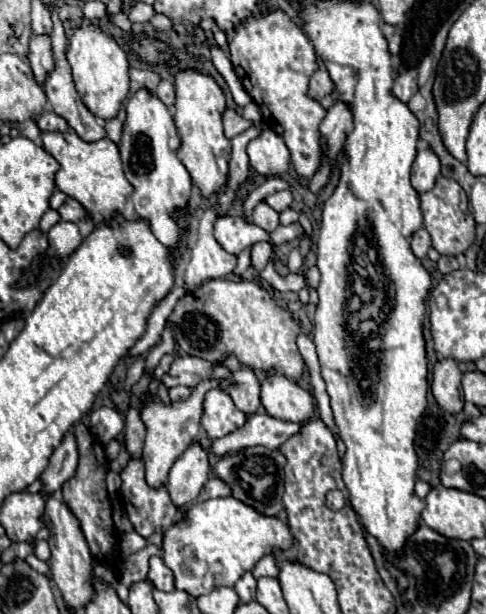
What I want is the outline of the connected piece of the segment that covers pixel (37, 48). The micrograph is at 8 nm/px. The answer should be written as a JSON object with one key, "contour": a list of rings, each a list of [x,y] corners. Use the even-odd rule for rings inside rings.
{"contour":[[[33,34],[29,40],[29,62],[35,74],[35,80],[43,84],[45,76],[53,70],[53,56],[51,56],[51,36],[49,34]]]}

